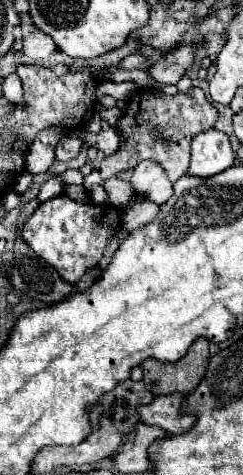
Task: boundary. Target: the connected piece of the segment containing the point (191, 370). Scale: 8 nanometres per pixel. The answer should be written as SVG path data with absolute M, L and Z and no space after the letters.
M199 337L187 349L187 353L175 363L163 363L157 359L147 359L141 363L143 383L153 395L169 393L191 393L201 377L205 375L209 363L209 341Z

